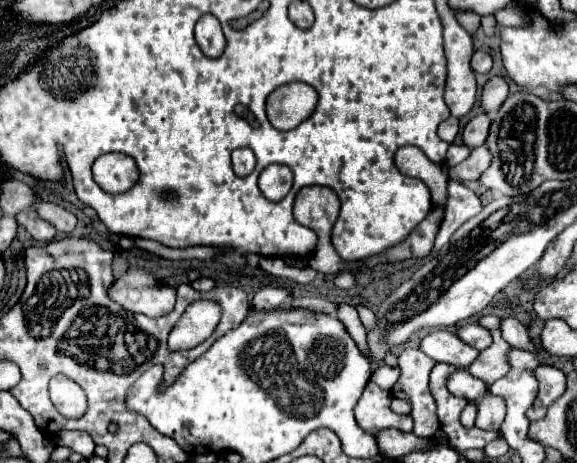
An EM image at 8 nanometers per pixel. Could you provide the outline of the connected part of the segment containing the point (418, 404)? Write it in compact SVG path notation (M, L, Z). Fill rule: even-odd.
M407 350L399 356L401 378L393 386L393 396L405 398L411 404L413 430L417 436L433 438L439 430L439 420L435 412L435 402L429 394L429 372L433 368L433 360L423 352Z

